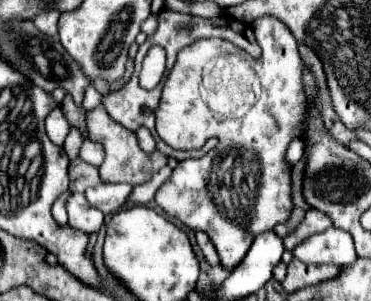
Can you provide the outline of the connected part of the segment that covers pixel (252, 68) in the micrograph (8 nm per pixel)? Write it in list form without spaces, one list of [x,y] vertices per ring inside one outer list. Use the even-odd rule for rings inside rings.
[[[272,16],[258,18],[254,24],[256,40],[262,48],[262,56],[258,60],[224,40],[196,40],[180,50],[178,60],[166,78],[160,106],[156,108],[156,132],[168,146],[192,150],[200,148],[210,136],[220,140],[220,144],[202,158],[178,162],[168,182],[158,188],[156,204],[188,228],[206,232],[226,268],[236,268],[242,262],[252,240],[260,232],[272,230],[276,224],[290,218],[294,208],[290,192],[292,168],[286,162],[286,150],[288,144],[302,134],[306,118],[306,94],[302,82],[304,64],[298,54],[298,42],[294,42],[292,32]]]

